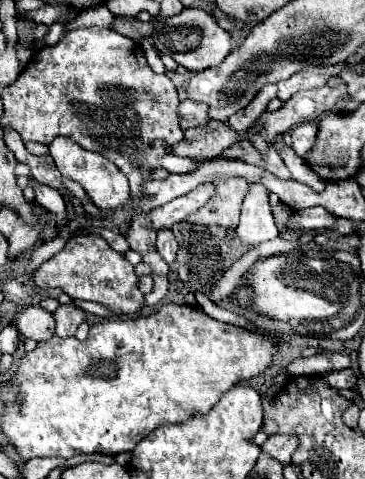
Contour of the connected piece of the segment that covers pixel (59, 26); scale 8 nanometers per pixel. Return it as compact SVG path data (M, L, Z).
M57 21L57 23L49 25L49 31L47 31L47 35L43 37L43 41L45 41L45 45L53 45L53 43L57 43L63 35L65 35L65 25L63 25L61 21Z

